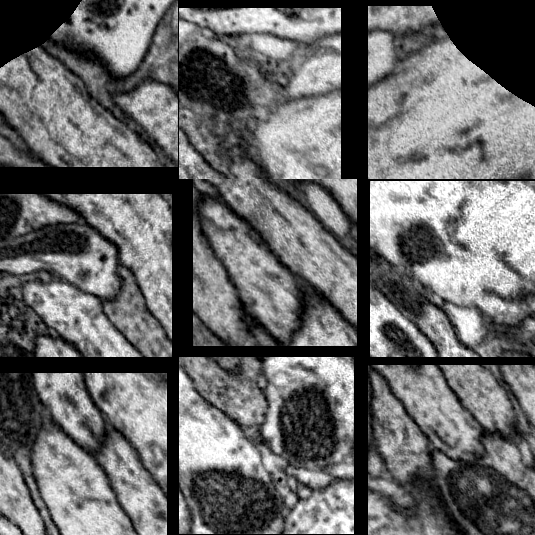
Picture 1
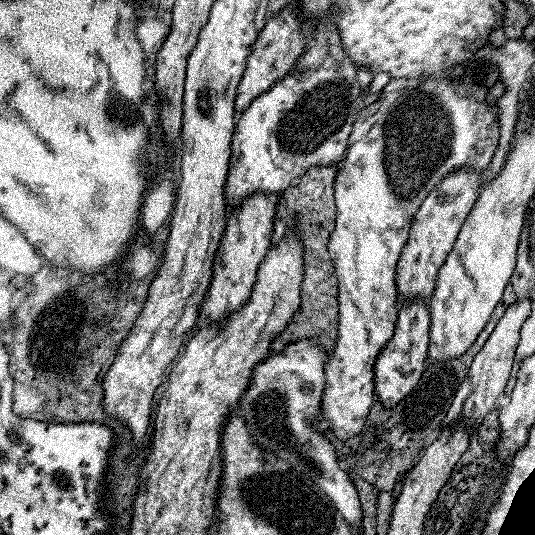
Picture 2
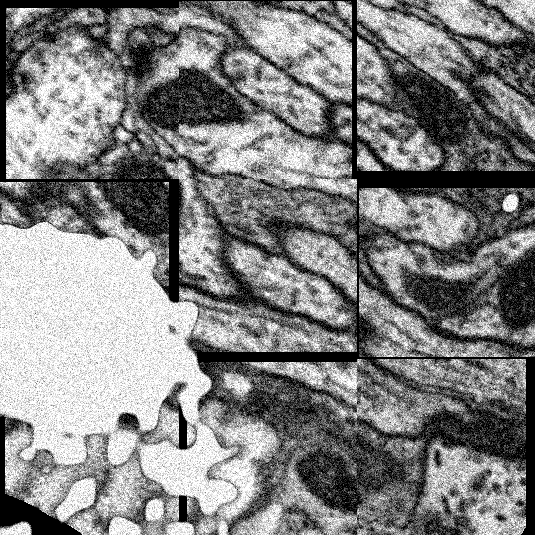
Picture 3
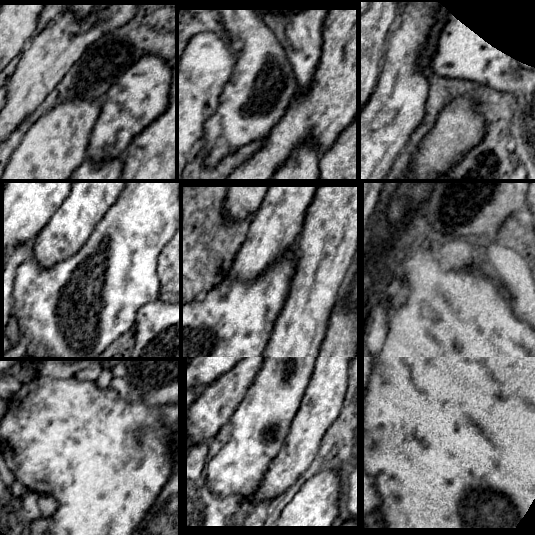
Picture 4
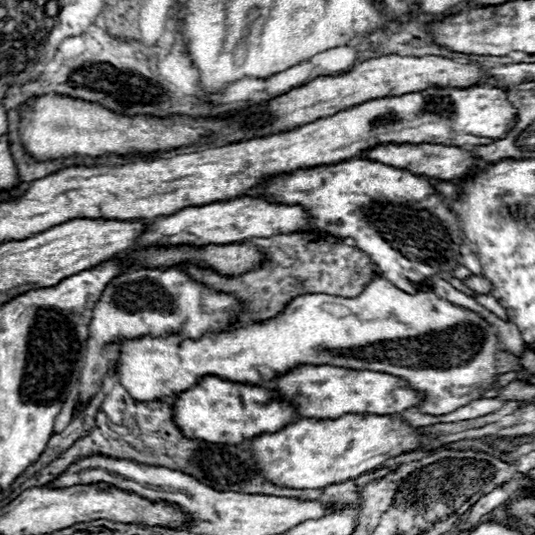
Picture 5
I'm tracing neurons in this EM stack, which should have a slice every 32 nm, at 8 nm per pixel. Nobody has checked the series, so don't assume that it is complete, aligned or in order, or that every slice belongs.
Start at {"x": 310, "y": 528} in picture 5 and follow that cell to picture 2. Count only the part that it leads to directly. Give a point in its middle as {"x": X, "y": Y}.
{"x": 534, "y": 332}

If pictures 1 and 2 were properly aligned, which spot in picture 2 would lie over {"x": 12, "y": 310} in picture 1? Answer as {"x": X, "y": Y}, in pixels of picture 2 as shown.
{"x": 374, "y": 435}

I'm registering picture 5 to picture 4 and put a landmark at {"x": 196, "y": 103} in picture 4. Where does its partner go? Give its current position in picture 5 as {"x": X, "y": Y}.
{"x": 185, "y": 356}

